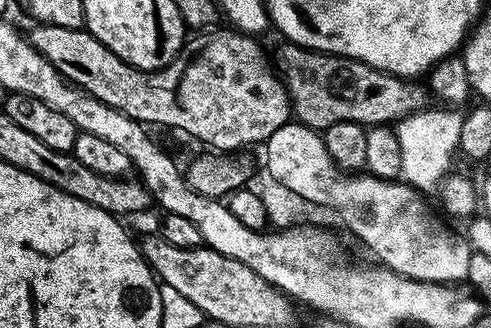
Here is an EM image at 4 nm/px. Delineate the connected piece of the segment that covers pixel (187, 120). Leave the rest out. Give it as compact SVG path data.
M39 22L31 25L32 29L27 29L26 35L29 42L34 46L34 50L38 50L38 54L42 54L42 58L46 58L46 62L50 62L50 66L54 66L54 70L58 70L58 74L62 74L65 80L70 84L76 85L84 92L89 92L94 98L98 98L102 102L106 102L106 106L114 106L114 110L118 110L122 114L126 114L130 118L134 118L140 124L145 126L153 126L157 124L160 128L177 128L180 132L185 132L188 136L193 136L196 140L201 140L204 144L209 144L209 149L215 150L220 154L235 153L235 148L248 148L251 144L257 146L263 145L270 138L270 134L274 134L274 130L278 130L283 124L289 123L292 116L292 103L288 101L288 92L284 88L284 81L274 71L273 65L270 63L270 56L264 53L264 48L259 44L255 35L247 32L238 32L231 26L213 27L211 30L201 31L193 38L185 39L184 46L180 53L166 65L165 68L159 68L153 72L144 72L141 68L130 66L122 58L118 58L118 54L114 54L102 42L98 42L98 38L94 38L91 32L84 28L67 28L66 26L54 26L53 24L41 24Z

